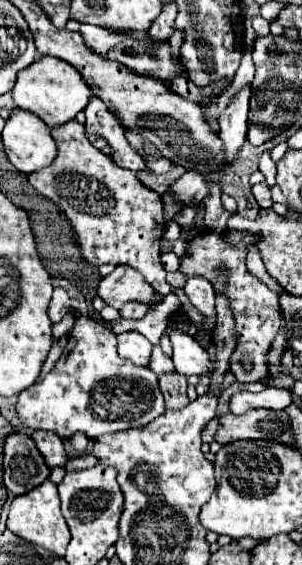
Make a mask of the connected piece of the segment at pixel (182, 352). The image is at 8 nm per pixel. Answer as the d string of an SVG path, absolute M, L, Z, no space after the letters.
M166 329L166 335L174 347L172 361L176 365L176 371L184 377L192 375L210 375L212 371L212 359L208 351L188 333Z

